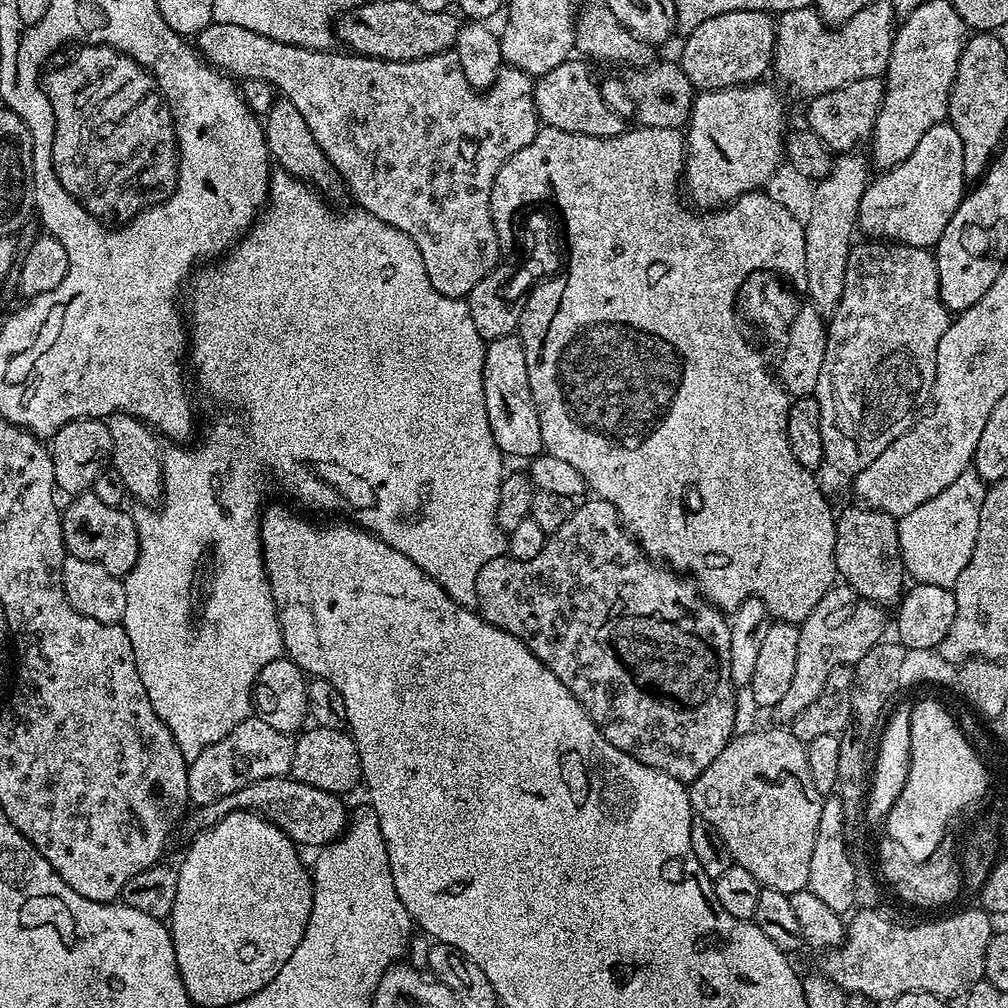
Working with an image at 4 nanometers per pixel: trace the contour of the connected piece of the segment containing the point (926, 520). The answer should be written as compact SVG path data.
M971 468L930 502L924 502L917 510L899 517L899 549L902 550L905 573L915 583L951 589L955 587L958 576L973 556L987 489L987 483Z

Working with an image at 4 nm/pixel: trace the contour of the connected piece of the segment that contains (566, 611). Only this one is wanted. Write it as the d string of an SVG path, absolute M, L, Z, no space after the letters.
M599 498L591 499L585 499L580 502L585 504L577 503L573 507L570 518L566 518L566 522L558 526L558 530L550 533L545 539L541 553L530 558L530 562L513 560L507 554L486 562L486 566L482 566L478 574L476 608L486 622L514 634L514 638L523 642L551 670L554 678L558 678L558 682L562 682L562 686L566 686L566 690L570 690L570 694L578 698L580 705L588 711L592 721L600 728L601 734L611 744L618 746L618 750L630 754L630 758L654 770L662 770L662 774L670 774L670 778L680 780L686 786L691 785L692 781L698 778L698 774L702 774L702 770L706 770L706 766L710 766L710 762L714 762L714 758L718 758L718 754L726 750L734 735L738 689L730 678L729 617L706 600L695 583L683 584L679 575L673 574L667 567L647 556L639 544L628 535L628 531L620 522L618 510L614 510L610 502Z

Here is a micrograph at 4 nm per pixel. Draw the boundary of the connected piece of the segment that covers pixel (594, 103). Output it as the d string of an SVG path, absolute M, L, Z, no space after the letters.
M569 58L562 62L562 66L554 66L554 70L535 77L532 89L540 123L550 128L598 138L621 136L626 131L626 123L624 124L623 118L604 101L604 96L587 66L589 67L583 59Z

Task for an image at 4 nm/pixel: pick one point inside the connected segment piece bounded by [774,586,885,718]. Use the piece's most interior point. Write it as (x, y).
(844, 626)

